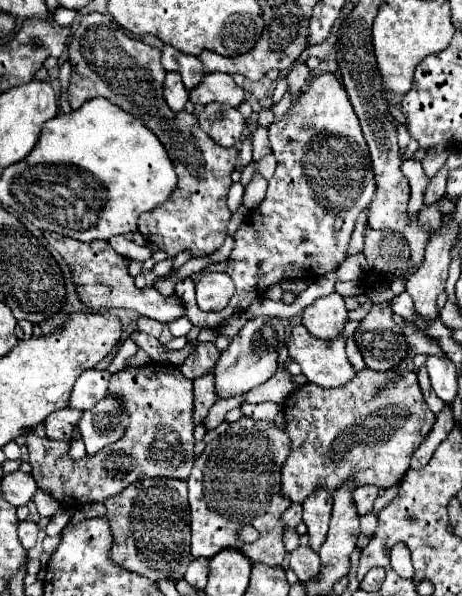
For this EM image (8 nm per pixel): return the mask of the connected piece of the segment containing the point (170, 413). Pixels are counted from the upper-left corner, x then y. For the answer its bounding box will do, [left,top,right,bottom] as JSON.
[26,363,194,505]

